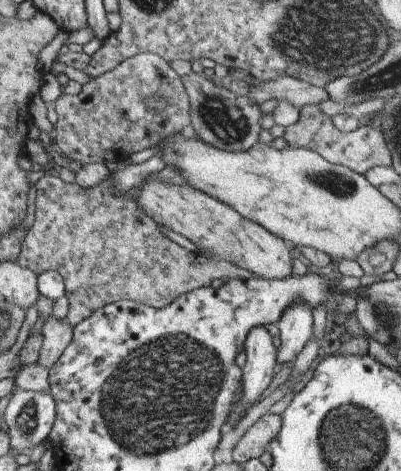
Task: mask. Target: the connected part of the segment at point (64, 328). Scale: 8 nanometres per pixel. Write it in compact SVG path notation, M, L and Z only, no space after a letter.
M49 316L43 324L42 349L40 350L40 359L36 365L52 369L64 349L70 345L73 337L73 326L65 320L58 321L55 317Z

